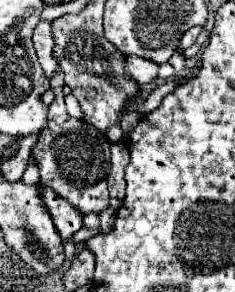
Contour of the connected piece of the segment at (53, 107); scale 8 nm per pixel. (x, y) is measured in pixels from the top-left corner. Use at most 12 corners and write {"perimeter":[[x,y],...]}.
{"perimeter":[[56,70],[32,158],[82,214],[110,206],[110,142],[64,106]]}

